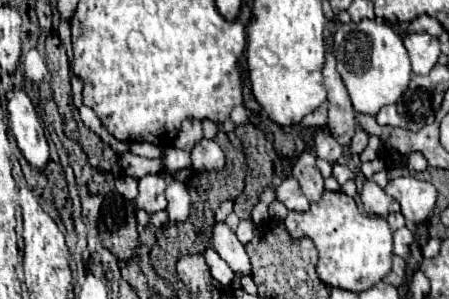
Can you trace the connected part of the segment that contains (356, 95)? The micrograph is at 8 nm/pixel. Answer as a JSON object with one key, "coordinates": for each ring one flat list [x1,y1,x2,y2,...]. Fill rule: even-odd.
{"coordinates":[[370,19,340,25,336,31,336,59,342,81,358,113,376,115,384,105,396,103,410,83,410,59,402,39,388,27]]}

